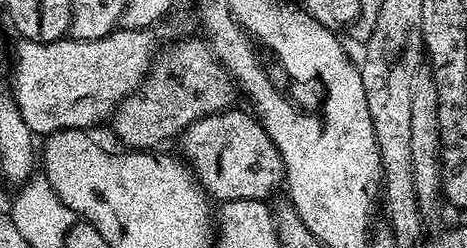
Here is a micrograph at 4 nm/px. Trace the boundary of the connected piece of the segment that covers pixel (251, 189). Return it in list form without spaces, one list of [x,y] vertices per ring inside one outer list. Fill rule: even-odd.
[[[235,110],[206,115],[185,128],[181,136],[182,158],[212,200],[222,201],[226,195],[270,200],[270,195],[285,183],[281,153],[254,114]]]

